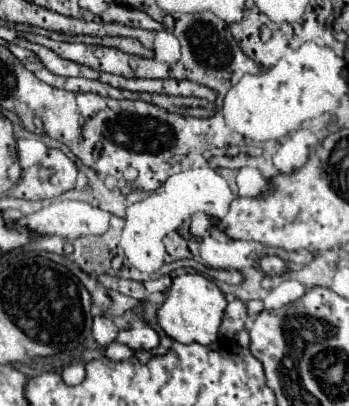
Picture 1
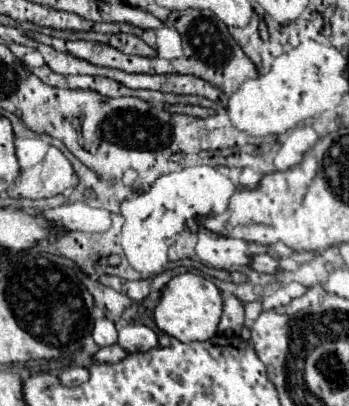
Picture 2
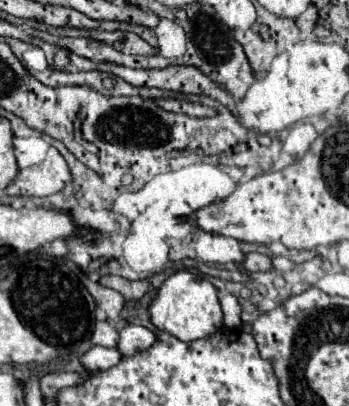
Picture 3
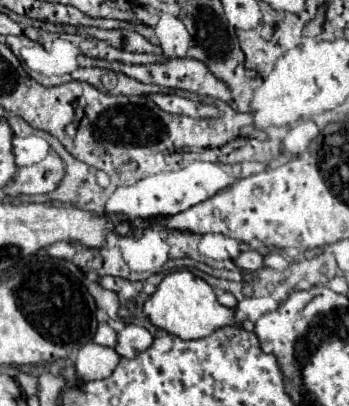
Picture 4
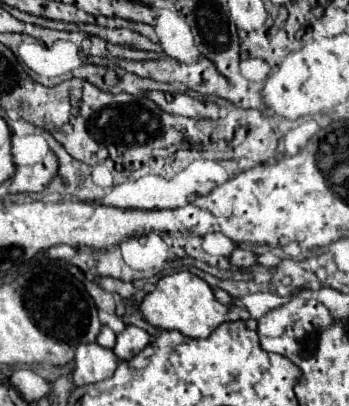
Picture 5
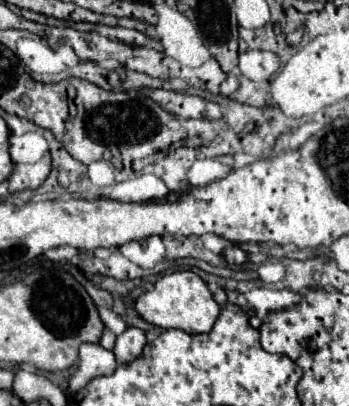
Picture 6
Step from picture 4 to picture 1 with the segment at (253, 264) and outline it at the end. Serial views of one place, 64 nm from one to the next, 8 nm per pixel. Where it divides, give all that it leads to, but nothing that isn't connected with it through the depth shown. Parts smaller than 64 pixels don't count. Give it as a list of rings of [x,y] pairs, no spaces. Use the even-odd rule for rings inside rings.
[[[262,256],[262,258],[258,260],[258,268],[260,268],[262,272],[266,272],[268,276],[280,276],[280,274],[288,272],[286,262],[284,262],[282,258],[278,258],[278,256]]]

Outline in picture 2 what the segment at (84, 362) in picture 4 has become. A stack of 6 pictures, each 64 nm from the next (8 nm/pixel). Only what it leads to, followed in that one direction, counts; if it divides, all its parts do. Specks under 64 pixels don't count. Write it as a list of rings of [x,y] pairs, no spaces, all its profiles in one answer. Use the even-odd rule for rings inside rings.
[[[112,344],[112,346],[100,348],[100,350],[92,356],[92,360],[94,360],[94,362],[100,362],[100,364],[116,364],[116,362],[120,362],[124,356],[126,356],[126,352],[124,352],[118,344]]]

